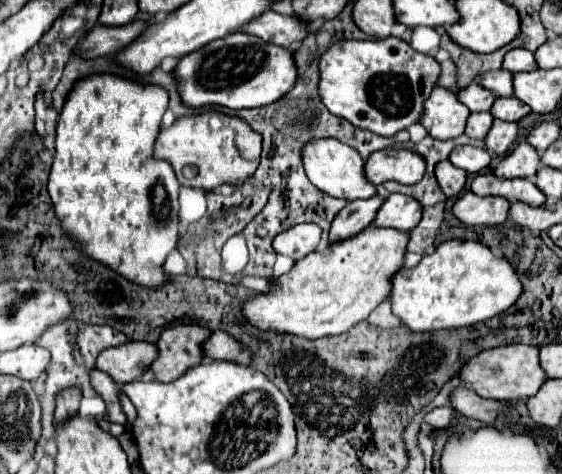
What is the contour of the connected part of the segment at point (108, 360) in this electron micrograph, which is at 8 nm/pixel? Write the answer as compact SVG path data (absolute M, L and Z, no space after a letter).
M127 342L115 348L107 348L97 358L97 370L109 374L115 382L139 380L145 370L155 362L157 346L147 342Z

